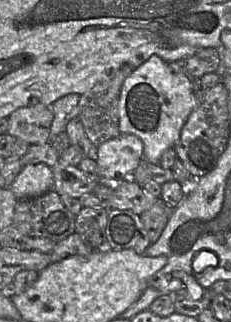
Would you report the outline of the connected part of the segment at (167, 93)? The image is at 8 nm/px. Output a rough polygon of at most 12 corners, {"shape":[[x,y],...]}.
{"shape":[[150,56],[124,80],[119,130],[159,164],[195,107],[191,79]]}

